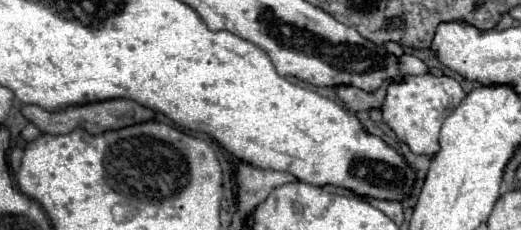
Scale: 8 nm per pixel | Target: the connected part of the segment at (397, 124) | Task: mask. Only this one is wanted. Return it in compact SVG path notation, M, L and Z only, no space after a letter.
M406 76L404 82L388 86L388 94L382 106L384 122L392 128L392 132L406 144L414 154L426 154L434 156L438 146L438 132L444 122L444 118L460 104L464 98L462 86L452 76Z

